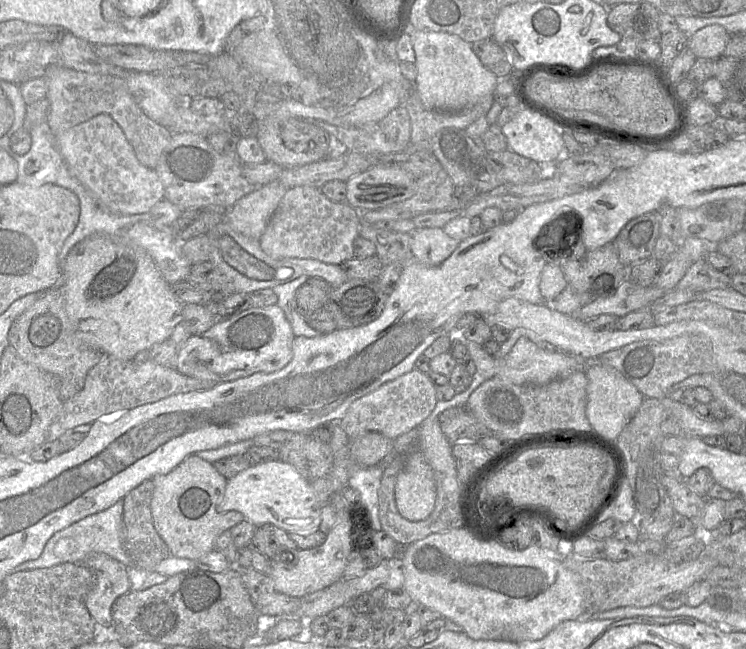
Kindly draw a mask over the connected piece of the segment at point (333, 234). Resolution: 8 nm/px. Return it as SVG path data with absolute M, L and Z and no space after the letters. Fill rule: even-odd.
M312 186L286 190L261 238L261 249L271 258L303 258L342 264L354 258L353 243L359 236L360 211L346 202L333 202Z

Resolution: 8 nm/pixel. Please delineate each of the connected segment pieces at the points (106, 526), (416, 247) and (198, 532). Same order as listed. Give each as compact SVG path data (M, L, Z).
M123 499L102 511L93 513L56 532L46 543L41 555L21 563L13 569L14 572L49 568L62 563L82 563L93 554L106 554L118 560L128 569L132 563L123 545Z
M416 228L410 233L413 256L427 266L437 266L444 262L459 243L442 228Z
M196 454L188 456L171 472L152 478L154 490L151 499L151 514L157 533L168 546L169 553L178 558L197 560L215 549L221 533L237 525L244 517L235 510L218 511L227 485L213 463Z

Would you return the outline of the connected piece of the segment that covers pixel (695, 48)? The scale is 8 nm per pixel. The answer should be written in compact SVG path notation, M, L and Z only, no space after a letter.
M708 25L688 36L687 48L696 58L715 60L724 51L729 37L723 26Z

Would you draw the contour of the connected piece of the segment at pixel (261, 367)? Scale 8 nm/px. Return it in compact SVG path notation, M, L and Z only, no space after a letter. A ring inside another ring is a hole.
M279 306L252 307L215 323L202 334L191 335L178 350L174 369L184 375L216 384L257 372L276 372L292 359L294 337L291 325Z

